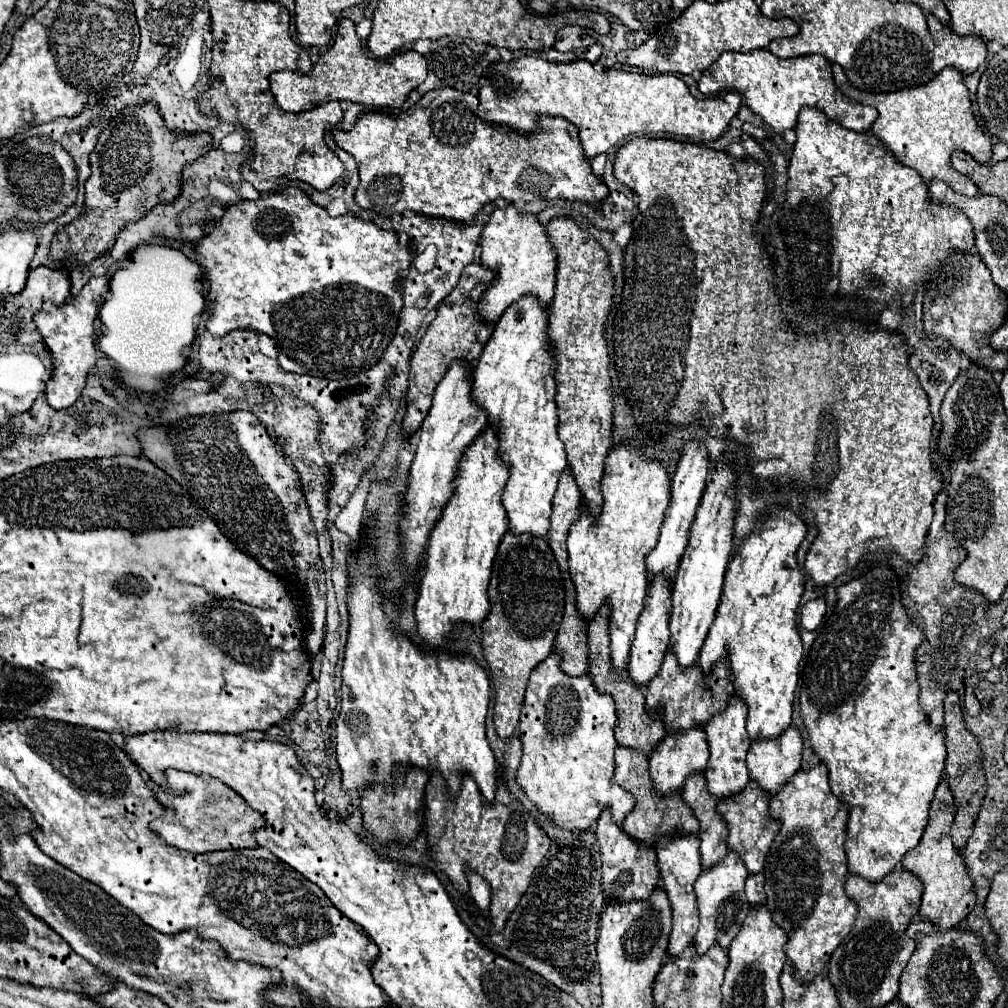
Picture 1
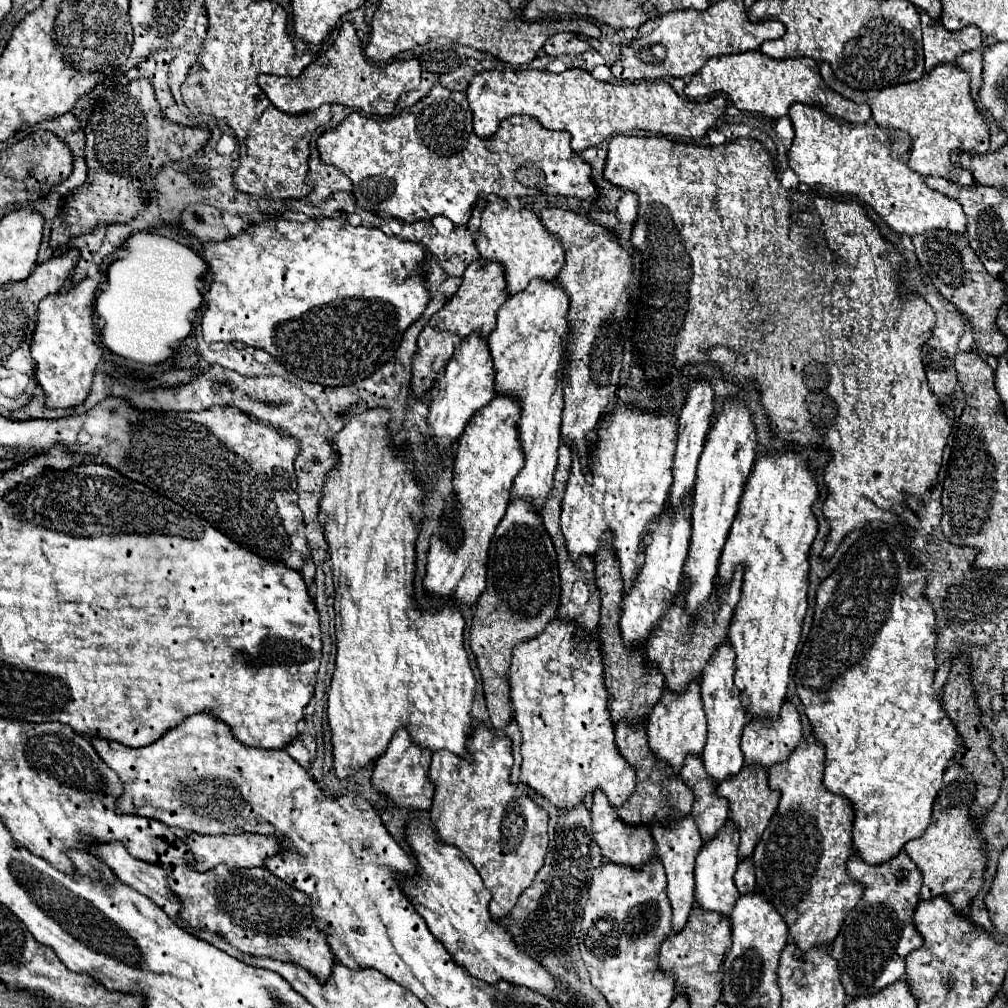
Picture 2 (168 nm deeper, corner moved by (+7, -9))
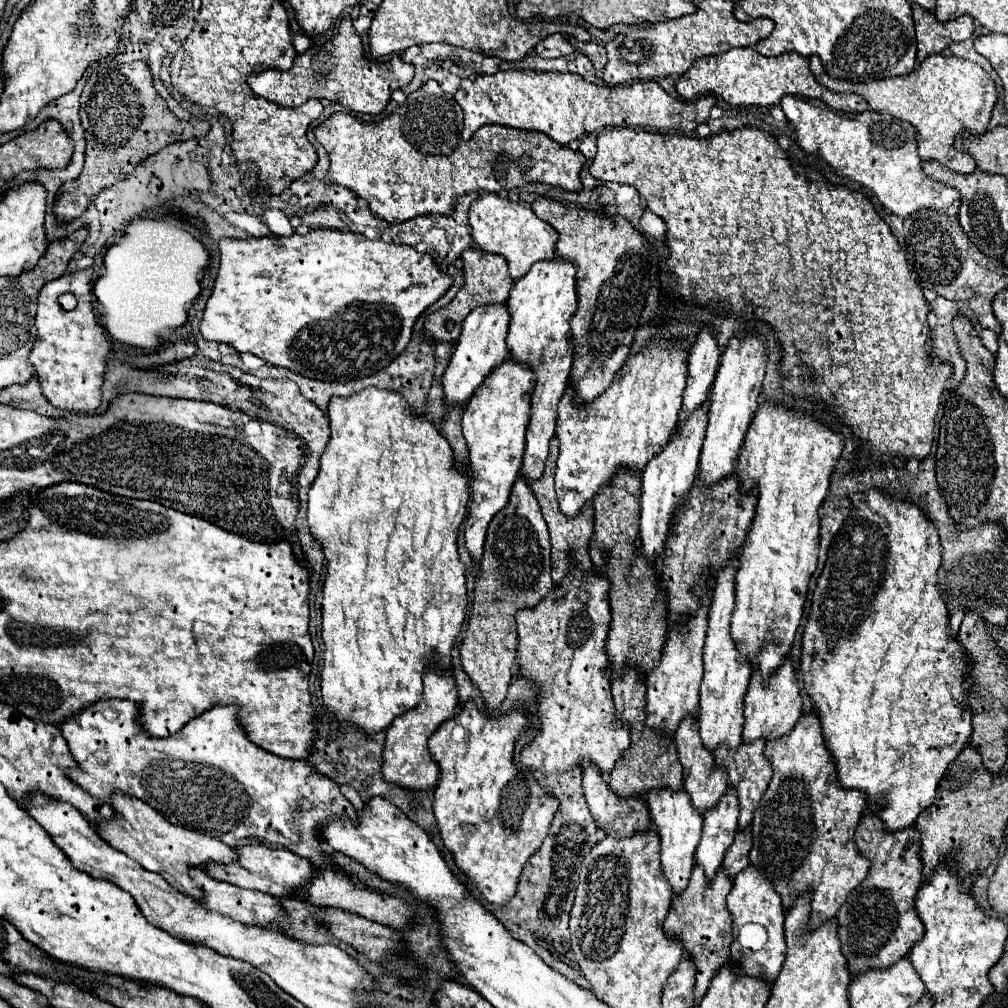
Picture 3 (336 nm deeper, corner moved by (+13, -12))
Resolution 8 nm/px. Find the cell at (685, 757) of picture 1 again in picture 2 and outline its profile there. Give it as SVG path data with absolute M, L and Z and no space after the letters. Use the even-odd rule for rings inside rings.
M699 683L689 685L683 695L677 695L665 689L661 695L661 701L653 707L653 713L649 715L649 721L647 721L647 737L649 737L651 753L659 761L665 761L675 773L679 773L687 755L701 757L705 747L705 735L707 735L705 721L707 719L703 713Z

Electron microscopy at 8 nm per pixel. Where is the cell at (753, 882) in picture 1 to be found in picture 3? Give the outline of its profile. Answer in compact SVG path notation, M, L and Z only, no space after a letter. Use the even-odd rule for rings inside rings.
M745 828L735 834L735 840L725 854L723 866L731 878L735 874L739 874L739 870L743 870L745 864L749 864L749 850L751 850L751 832L749 832L749 828Z

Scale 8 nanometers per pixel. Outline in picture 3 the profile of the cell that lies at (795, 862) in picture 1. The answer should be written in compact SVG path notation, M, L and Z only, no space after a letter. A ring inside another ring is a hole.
M815 712L803 714L783 740L767 744L765 756L771 760L773 776L751 822L753 848L749 860L775 884L785 910L805 888L815 888L809 924L817 928L835 918L849 892L871 868L855 844L855 828L867 810L867 796L861 790L841 788L835 760L825 746Z

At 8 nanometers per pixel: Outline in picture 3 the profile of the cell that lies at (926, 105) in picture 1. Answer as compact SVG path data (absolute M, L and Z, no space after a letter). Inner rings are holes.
M931 54L925 62L921 62L915 72L907 76L895 76L887 80L869 80L869 82L853 82L853 80L835 80L827 76L823 62L819 56L811 56L811 72L813 76L833 92L855 92L861 94L875 112L887 112L901 120L911 122L917 128L919 156L921 160L939 160L943 166L967 174L975 172L975 160L967 152L957 152L953 142L959 132L981 134L989 126L991 110L997 102L997 88L991 76L965 58Z

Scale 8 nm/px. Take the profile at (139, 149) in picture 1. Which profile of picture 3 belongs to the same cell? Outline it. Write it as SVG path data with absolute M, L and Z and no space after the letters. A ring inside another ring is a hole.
M101 58L91 64L89 78L81 94L79 116L87 138L85 166L81 176L65 182L57 194L55 216L63 222L79 218L97 192L129 176L131 170L147 156L167 144L205 136L211 128L205 120L181 120L167 108L167 102L153 88L153 76L145 60L117 64L109 58Z

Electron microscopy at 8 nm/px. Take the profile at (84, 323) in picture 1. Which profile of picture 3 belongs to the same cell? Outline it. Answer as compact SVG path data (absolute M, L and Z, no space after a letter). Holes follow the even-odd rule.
M93 268L77 270L65 274L63 278L47 282L39 292L39 310L35 318L37 326L37 342L31 350L29 362L33 364L43 396L61 410L75 412L91 412L101 404L101 384L103 374L107 370L107 354L111 350L111 338L105 328L99 324L93 308ZM63 292L71 292L77 296L79 304L73 312L65 312L57 296Z

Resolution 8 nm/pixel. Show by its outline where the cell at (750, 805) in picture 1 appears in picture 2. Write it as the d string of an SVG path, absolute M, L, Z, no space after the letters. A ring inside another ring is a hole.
M745 765L739 773L739 777L733 777L729 781L721 781L717 785L717 795L725 797L729 801L729 819L733 821L733 825L737 827L739 835L741 835L741 843L739 843L739 857L751 857L757 841L761 839L761 833L765 831L765 827L769 825L769 819L773 817L775 809L777 809L777 791L771 791L767 785L767 775L765 769L761 767L749 767Z

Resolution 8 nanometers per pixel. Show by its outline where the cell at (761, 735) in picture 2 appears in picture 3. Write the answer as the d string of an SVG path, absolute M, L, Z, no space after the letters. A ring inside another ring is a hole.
M791 654L785 656L783 664L771 674L769 680L763 680L759 670L753 670L751 674L751 682L745 694L745 726L743 726L743 740L745 742L753 742L761 736L765 738L777 738L783 736L787 732L791 732L791 728L795 726L795 722L801 716L801 690L797 686L797 674L791 662Z

